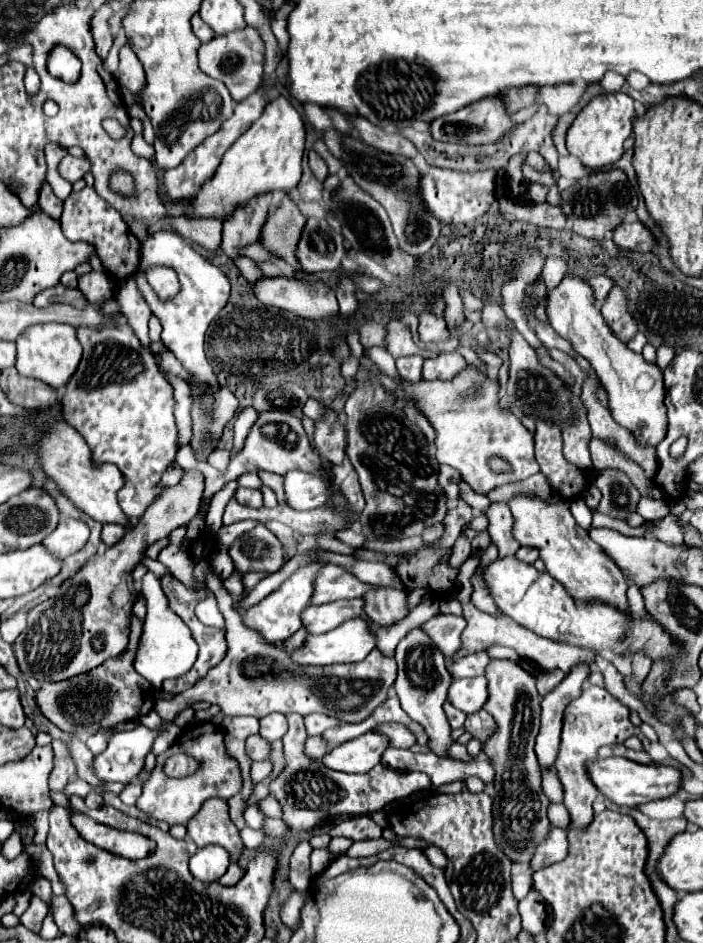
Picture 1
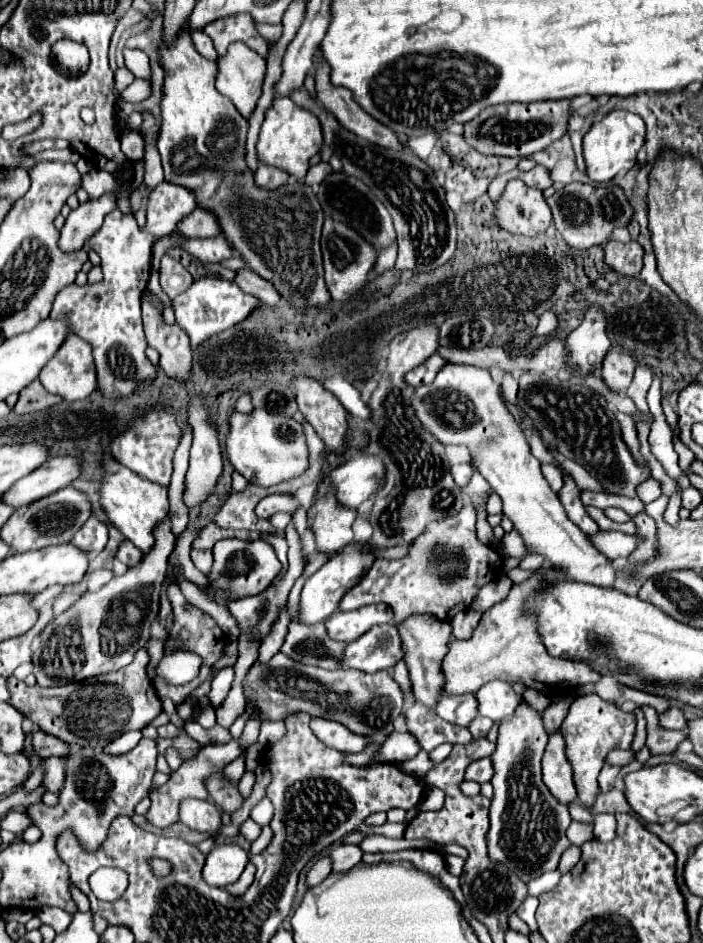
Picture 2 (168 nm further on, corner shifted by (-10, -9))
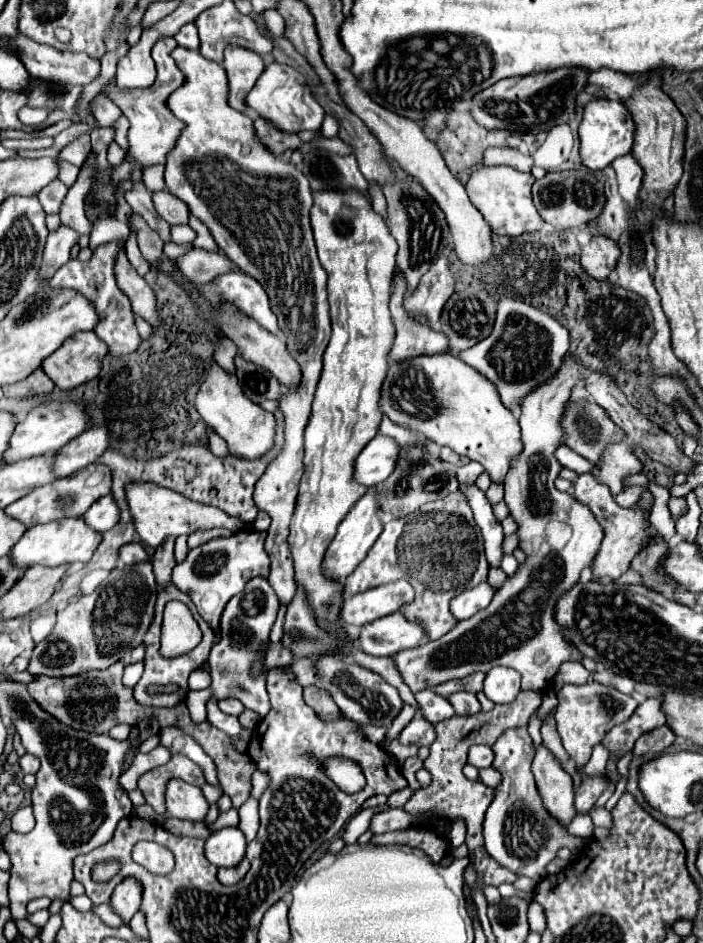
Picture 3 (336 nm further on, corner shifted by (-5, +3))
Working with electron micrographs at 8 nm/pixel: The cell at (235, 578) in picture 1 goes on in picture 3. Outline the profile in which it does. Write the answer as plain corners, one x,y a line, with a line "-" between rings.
261,576
249,580
249,584
243,588
243,592
239,592
237,596
233,596
233,600
229,600
229,604
225,606
223,616
221,616
221,642
217,646
213,646
211,654
209,654
209,670
211,670
213,682
207,690
199,690
199,692
191,690
187,694
187,708
191,712
193,722
205,720
205,704
211,696
215,696
217,700
223,700
225,694
241,700
245,708
255,710
261,718
267,716
271,704
269,704
269,694
265,690
265,676
251,678
249,670
251,670
251,662
257,660
261,656
261,652
265,650
277,610
279,610
277,594
275,594
273,586
269,584
269,580
261,578

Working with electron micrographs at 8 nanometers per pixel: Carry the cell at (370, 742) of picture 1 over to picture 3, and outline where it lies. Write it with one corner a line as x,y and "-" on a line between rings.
415,716
399,734
401,744
415,744
415,746
429,746
435,740
435,728
421,720
421,716

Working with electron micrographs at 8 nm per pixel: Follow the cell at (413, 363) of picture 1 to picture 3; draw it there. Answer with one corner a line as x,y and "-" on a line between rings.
397,274
397,286
391,296
389,310
393,314
395,326
397,326
397,338
391,350
391,358
397,362
405,362
417,356
431,356
431,354
447,354
449,352
449,340
443,332
433,330
425,324
417,324
417,320
409,320
405,316
403,308
403,296
405,296
405,276

